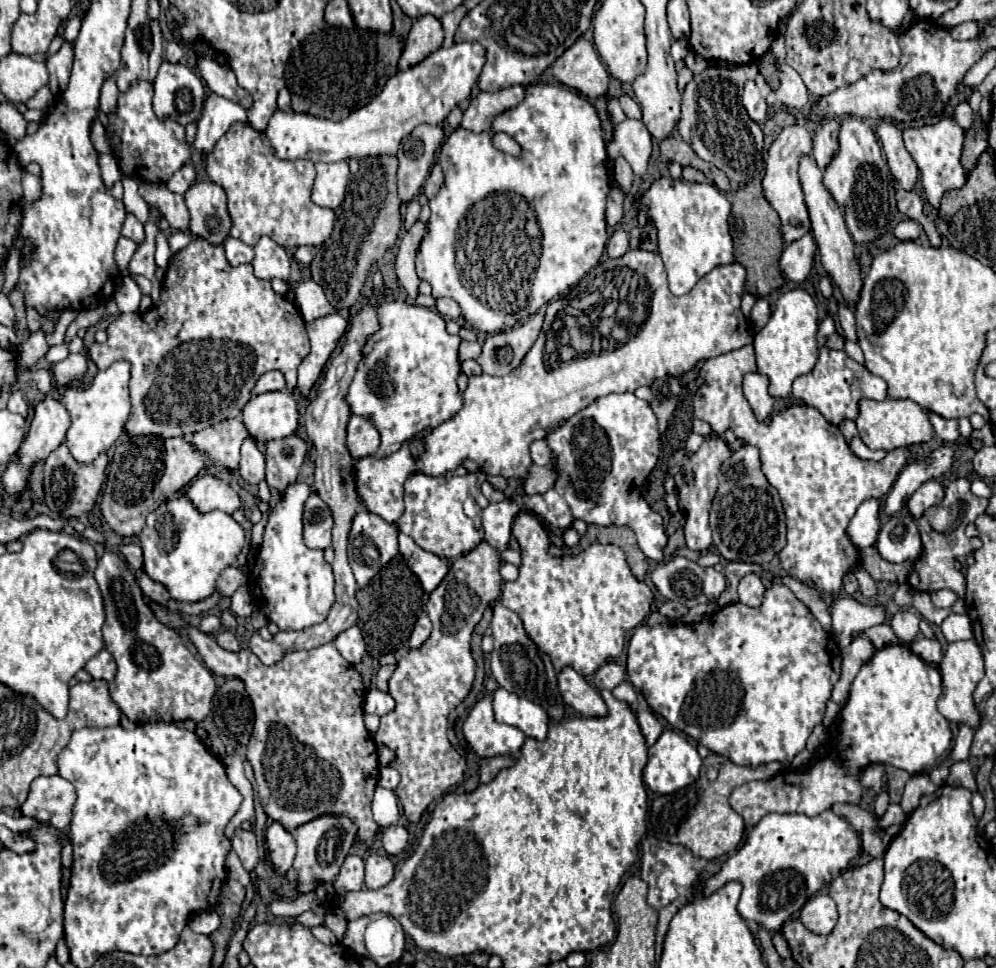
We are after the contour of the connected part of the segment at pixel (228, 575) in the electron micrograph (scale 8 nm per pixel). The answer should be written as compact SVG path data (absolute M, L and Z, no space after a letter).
M226 567L218 581L216 581L216 591L220 593L220 597L232 597L234 591L244 583L244 575L238 567Z

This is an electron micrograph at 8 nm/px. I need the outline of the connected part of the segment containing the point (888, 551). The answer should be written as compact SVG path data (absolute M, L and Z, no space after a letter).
M908 513L892 515L882 525L876 547L880 555L890 563L916 559L922 551L922 539L920 539L920 531L914 517Z

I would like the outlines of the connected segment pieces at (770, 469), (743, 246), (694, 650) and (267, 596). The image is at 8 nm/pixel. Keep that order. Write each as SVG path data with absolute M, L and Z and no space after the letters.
M746 345L738 351L724 353L720 357L706 359L700 369L700 375L704 377L706 385L700 387L698 393L694 395L694 401L692 401L694 415L698 419L710 423L714 433L722 435L726 429L732 429L738 439L760 449L762 471L764 471L768 483L778 489L778 495L782 499L782 507L786 513L786 529L788 531L786 531L786 547L778 553L780 565L788 575L814 587L816 591L820 591L824 595L824 599L832 601L832 599L840 597L844 591L844 583L842 583L844 575L854 571L862 563L860 549L850 541L846 527L864 499L870 499L870 497L884 499L886 497L886 493L894 485L898 473L902 471L904 463L908 461L908 449L888 451L888 455L882 461L858 459L856 455L852 455L840 429L832 427L822 417L822 413L810 405L790 405L788 409L776 413L772 419L758 421L754 417L752 407L748 405L748 401L742 395L742 377L754 369L756 369L756 355L754 355L752 345Z
M760 175L754 177L754 181L750 181L744 189L730 193L730 201L730 233L734 239L734 257L746 269L746 293L768 295L770 291L784 285L784 279L778 271L778 259L784 249L784 243L780 239L780 219L762 193Z
M776 579L772 583L772 587L766 589L764 603L756 609L746 607L742 603L732 603L732 605L726 605L726 607L714 611L712 615L704 617L702 621L690 623L690 625L672 625L672 623L654 625L654 627L640 625L634 631L634 635L630 639L630 645L628 645L628 667L626 667L626 671L628 671L630 683L644 693L648 705L656 713L660 713L672 727L678 727L680 731L690 735L694 741L708 747L712 753L728 755L728 759L732 759L732 763L736 763L736 765L762 765L762 763L772 763L772 761L780 761L784 765L790 765L794 755L800 753L806 747L806 741L808 741L812 729L816 725L820 725L822 719L824 719L826 701L830 699L832 687L840 677L840 663L842 663L840 651L834 645L832 635L828 635L820 627L818 619L810 613L810 609L802 601L798 601L796 595L786 585L780 583L780 579Z
M292 483L282 491L282 499L268 511L264 541L258 551L258 559L250 569L248 587L254 599L254 605L268 617L268 619L282 619L282 631L302 631L316 623L322 623L328 617L328 611L334 603L334 573L332 567L324 561L324 551L310 549L304 545L302 537L302 511L304 503L310 497L312 489L306 483Z

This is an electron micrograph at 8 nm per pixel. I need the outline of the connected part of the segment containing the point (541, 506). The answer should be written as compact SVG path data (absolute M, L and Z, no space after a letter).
M610 393L576 413L572 419L568 419L568 423L552 429L546 443L556 455L556 467L560 475L556 485L542 495L524 495L504 503L488 505L482 511L486 543L498 551L508 549L512 519L522 511L522 507L526 507L546 523L562 529L570 527L574 519L602 527L628 525L636 533L644 555L656 563L662 563L666 547L662 517L654 513L640 495L640 489L648 473L654 469L660 453L658 419L652 407L634 393Z

